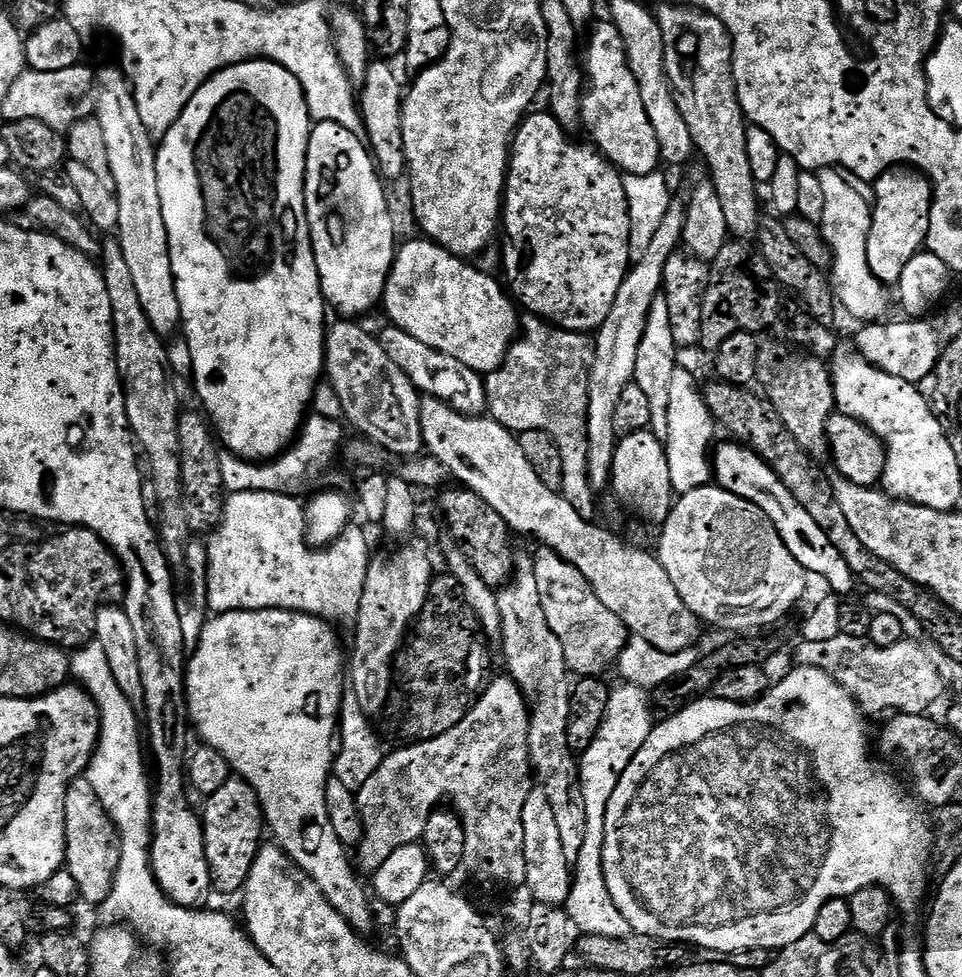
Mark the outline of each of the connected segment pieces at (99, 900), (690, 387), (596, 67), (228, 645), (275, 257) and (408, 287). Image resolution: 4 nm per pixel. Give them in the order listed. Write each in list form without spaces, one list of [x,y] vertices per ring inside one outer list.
[[[86,778],[73,780],[66,790],[66,870],[74,874],[78,882],[80,899],[86,905],[99,906],[104,903],[114,886],[114,878],[120,861],[120,835],[102,806],[98,794]]]
[[[684,366],[676,367],[674,378],[670,382],[670,410],[666,437],[673,493],[683,494],[690,490],[707,488],[713,483],[714,473],[710,453],[714,448],[712,435],[716,431],[718,425],[706,406],[701,385],[696,385],[695,378],[684,369]]]
[[[604,18],[601,24],[593,23],[591,32],[588,56],[586,52],[586,87],[580,116],[583,127],[588,127],[592,135],[591,143],[600,155],[615,164],[621,173],[633,176],[657,171],[662,164],[658,134],[654,134],[646,106],[642,106],[642,90],[638,86],[638,78],[634,78],[634,70],[630,70],[626,42],[622,42],[618,26],[608,18]]]
[[[262,609],[258,612],[230,612],[213,615],[205,623],[200,640],[196,643],[195,649],[187,661],[184,685],[188,687],[188,719],[195,735],[197,732],[204,739],[201,741],[207,747],[218,750],[218,754],[222,754],[222,758],[226,758],[226,762],[232,767],[233,773],[256,791],[260,804],[264,808],[264,819],[271,835],[273,832],[277,836],[273,837],[278,841],[281,850],[291,858],[293,864],[318,885],[322,894],[330,902],[330,906],[334,906],[334,910],[338,910],[338,914],[342,914],[342,918],[346,918],[346,922],[354,931],[368,934],[368,931],[376,924],[375,918],[372,917],[373,901],[370,899],[370,892],[365,881],[363,884],[359,880],[361,877],[358,875],[353,861],[352,864],[348,861],[349,849],[344,847],[338,834],[334,834],[334,826],[330,823],[330,810],[326,806],[326,786],[334,772],[334,745],[338,740],[338,717],[346,685],[346,652],[345,649],[344,652],[340,649],[340,644],[336,641],[336,632],[337,629],[332,624],[319,616],[288,612],[284,609]]]
[[[247,60],[241,64],[231,64],[221,72],[214,73],[198,89],[194,98],[190,98],[186,110],[182,110],[178,122],[170,126],[170,130],[164,135],[164,139],[159,141],[156,150],[158,198],[162,198],[162,218],[166,218],[170,258],[180,303],[182,336],[188,339],[188,356],[192,359],[192,376],[196,379],[196,392],[204,403],[203,411],[219,443],[231,455],[241,456],[244,460],[267,462],[281,455],[295,441],[309,411],[308,403],[316,392],[316,383],[322,380],[326,372],[326,301],[320,289],[320,275],[316,255],[312,249],[313,228],[308,224],[304,205],[304,171],[308,136],[312,132],[313,123],[312,117],[308,114],[308,103],[302,86],[298,78],[290,74],[290,70],[269,60]]]
[[[427,238],[419,239],[399,245],[396,261],[392,263],[392,273],[388,275],[384,287],[382,308],[388,311],[388,316],[392,319],[389,320],[391,327],[406,330],[410,338],[418,338],[418,342],[426,342],[426,346],[442,350],[442,354],[450,354],[450,358],[458,358],[458,362],[462,362],[462,366],[470,366],[470,370],[481,374],[494,371],[503,364],[509,348],[517,339],[517,305],[505,289],[505,293],[500,289],[499,282],[492,274],[479,267],[471,268],[467,259],[448,252],[440,244]]]

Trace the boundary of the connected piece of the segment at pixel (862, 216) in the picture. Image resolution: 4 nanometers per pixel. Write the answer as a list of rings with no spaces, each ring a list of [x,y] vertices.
[[[825,168],[819,173],[822,194],[826,194],[826,210],[822,221],[824,241],[832,251],[830,279],[841,309],[844,308],[859,322],[876,322],[888,312],[888,296],[885,285],[870,270],[866,258],[866,242],[870,234],[872,210],[870,201],[862,198],[854,186],[850,186],[848,176],[835,168]]]

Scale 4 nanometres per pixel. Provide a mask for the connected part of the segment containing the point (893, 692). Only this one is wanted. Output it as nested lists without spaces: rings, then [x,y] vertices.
[[[838,635],[830,641],[803,641],[795,663],[801,668],[817,668],[830,674],[851,694],[865,713],[884,712],[887,708],[905,716],[919,716],[940,700],[946,680],[940,676],[929,649],[915,639],[905,638],[894,646],[879,648],[867,638]]]

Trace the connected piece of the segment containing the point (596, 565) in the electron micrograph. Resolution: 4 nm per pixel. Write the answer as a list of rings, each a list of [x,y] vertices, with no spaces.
[[[424,396],[421,399],[420,417],[427,455],[435,463],[437,460],[456,479],[453,481],[478,494],[478,498],[490,502],[490,506],[494,506],[494,510],[502,514],[502,518],[513,533],[521,532],[524,536],[533,536],[534,539],[541,540],[539,543],[543,547],[551,548],[565,562],[573,564],[582,574],[582,578],[590,582],[602,606],[618,614],[618,618],[628,627],[632,636],[645,639],[658,650],[666,652],[686,650],[697,643],[695,640],[700,636],[702,622],[688,609],[686,602],[682,602],[678,590],[674,590],[674,582],[670,582],[670,574],[666,574],[659,559],[653,553],[651,556],[650,553],[627,544],[627,539],[608,532],[599,523],[582,518],[582,514],[578,514],[578,510],[574,510],[574,506],[566,502],[564,495],[550,490],[550,486],[546,486],[546,482],[542,482],[542,478],[534,474],[534,466],[527,461],[520,439],[515,433],[487,415],[464,416],[460,412],[455,412],[448,404],[443,404],[441,400],[436,400],[432,396]]]

